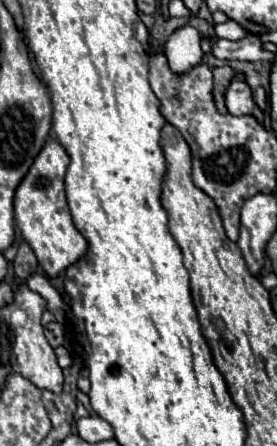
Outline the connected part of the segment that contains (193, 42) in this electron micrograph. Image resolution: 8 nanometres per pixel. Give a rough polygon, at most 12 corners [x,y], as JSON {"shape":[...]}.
{"shape":[[181,27],[165,43],[175,73],[203,59],[201,35]]}

